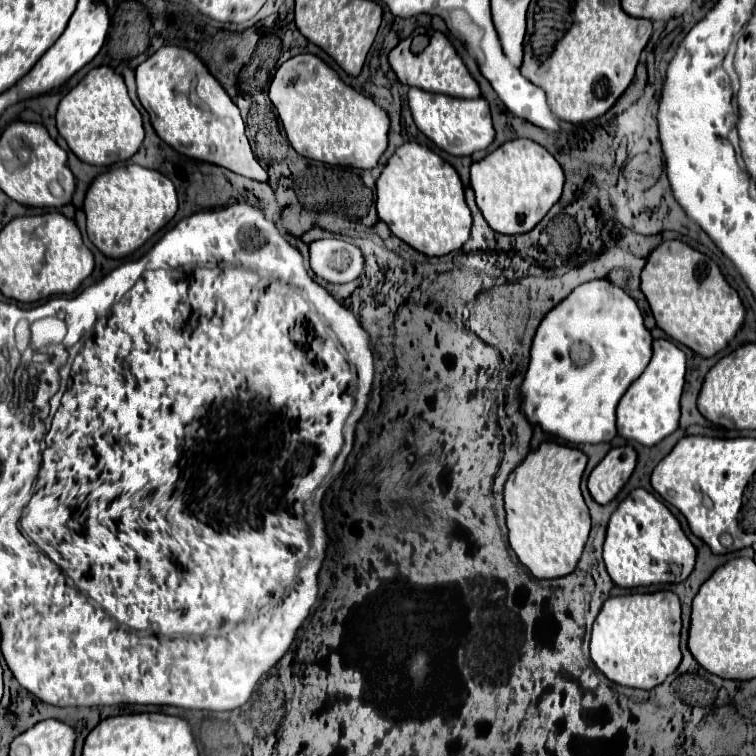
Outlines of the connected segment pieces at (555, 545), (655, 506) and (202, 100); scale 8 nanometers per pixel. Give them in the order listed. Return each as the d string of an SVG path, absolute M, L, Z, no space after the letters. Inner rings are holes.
M541 442L537 450L531 450L523 462L509 474L505 486L503 486L503 500L505 500L505 512L507 512L507 528L509 528L509 544L513 552L517 554L519 562L525 564L535 578L561 578L575 570L583 546L589 536L591 518L589 510L583 502L579 482L583 476L583 470L587 466L587 456L579 448L563 446L557 442Z
M635 488L611 514L603 560L617 586L633 588L647 584L683 582L695 566L695 546L685 536L679 520L671 510L645 488Z
M163 46L143 64L139 64L135 74L139 100L149 112L151 124L163 142L187 158L211 162L245 178L267 182L267 172L257 162L245 136L245 122L239 108L193 52L179 46ZM201 74L203 78L193 90L189 84L193 84L191 80L195 78L191 76L197 76L199 80Z

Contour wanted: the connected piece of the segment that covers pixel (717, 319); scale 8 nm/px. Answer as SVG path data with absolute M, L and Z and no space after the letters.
M681 240L663 242L649 254L641 272L641 290L651 306L657 326L705 358L721 352L745 320L741 298L725 282L719 266Z

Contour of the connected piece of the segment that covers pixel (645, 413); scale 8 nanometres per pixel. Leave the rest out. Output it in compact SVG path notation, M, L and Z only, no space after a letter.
M659 338L653 342L653 358L645 372L629 386L617 406L619 436L635 440L643 446L655 446L679 426L679 400L685 384L687 358L671 340Z

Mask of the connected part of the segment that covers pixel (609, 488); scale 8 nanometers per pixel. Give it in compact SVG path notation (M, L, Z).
M631 446L611 448L607 456L589 474L589 492L595 502L609 504L629 480L637 464L637 452Z

